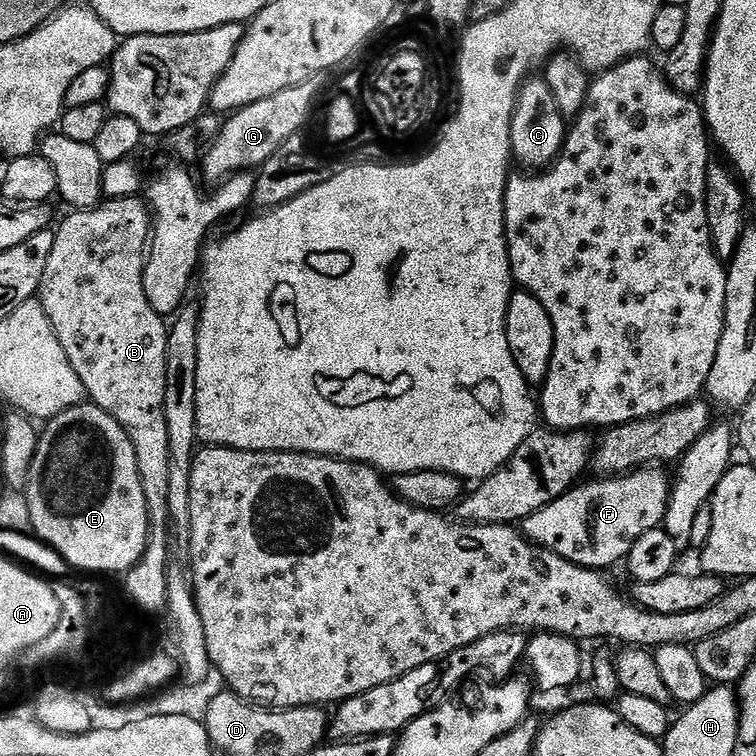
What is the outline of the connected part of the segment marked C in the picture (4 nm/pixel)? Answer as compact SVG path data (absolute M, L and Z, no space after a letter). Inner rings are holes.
M529 78L520 85L520 93L516 96L514 114L510 122L510 142L512 143L512 159L524 170L543 170L553 164L564 148L564 140L568 137L569 121L558 110L558 102L554 102L554 94L550 86L542 78Z

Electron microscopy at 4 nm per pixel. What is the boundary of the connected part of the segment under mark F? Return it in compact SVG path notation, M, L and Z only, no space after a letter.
M645 466L623 476L595 478L589 484L573 486L565 496L559 496L525 518L522 531L539 548L566 558L566 562L608 570L619 560L620 563L627 561L634 542L638 542L642 534L663 525L670 480L660 472L663 471L659 467Z

